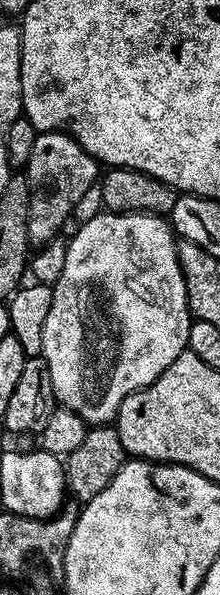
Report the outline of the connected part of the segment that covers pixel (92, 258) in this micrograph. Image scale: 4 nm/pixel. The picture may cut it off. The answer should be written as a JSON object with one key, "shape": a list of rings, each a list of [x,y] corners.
{"shape":[[[100,210],[100,215],[87,219],[75,231],[72,239],[66,240],[67,252],[65,253],[64,268],[61,269],[60,277],[53,284],[51,293],[51,304],[49,305],[49,317],[45,317],[45,333],[43,334],[42,358],[49,365],[49,381],[53,381],[53,393],[55,394],[58,406],[67,407],[77,413],[89,425],[107,425],[119,414],[121,401],[129,397],[129,393],[147,387],[183,351],[188,350],[189,329],[193,322],[191,310],[187,307],[187,290],[183,280],[183,270],[179,267],[179,258],[175,252],[177,236],[168,220],[162,214],[150,211],[110,211]]]}

